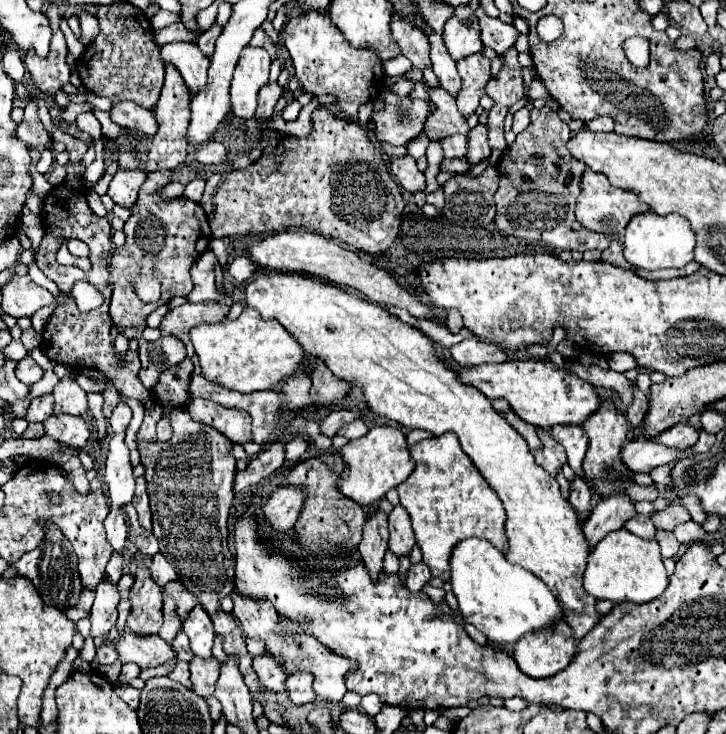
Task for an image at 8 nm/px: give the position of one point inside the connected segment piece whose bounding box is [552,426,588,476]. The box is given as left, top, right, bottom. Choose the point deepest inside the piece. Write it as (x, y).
(575, 442)

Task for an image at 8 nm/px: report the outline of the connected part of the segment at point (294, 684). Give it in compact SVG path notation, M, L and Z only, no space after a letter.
M296 672L296 674L288 676L288 680L286 680L288 696L290 696L290 700L292 700L296 706L314 700L312 680L314 680L314 678L312 678L312 674L308 674L308 672Z

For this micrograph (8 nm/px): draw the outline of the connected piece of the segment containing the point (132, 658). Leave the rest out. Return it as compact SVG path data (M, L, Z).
M128 628L120 634L118 640L108 640L106 644L112 644L118 650L120 660L124 664L134 662L140 668L158 666L158 664L174 658L174 652L172 652L170 644L164 642L160 636L156 636L156 634L136 636L132 632L128 632Z

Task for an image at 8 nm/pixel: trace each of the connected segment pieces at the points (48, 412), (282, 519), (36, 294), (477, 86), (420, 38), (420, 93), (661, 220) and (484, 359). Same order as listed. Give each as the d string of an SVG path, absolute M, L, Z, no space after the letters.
M44 394L44 396L32 398L32 402L28 406L26 420L28 422L44 422L48 416L52 416L52 406L54 406L52 394Z
M278 486L262 508L270 526L276 532L292 530L304 506L304 498L306 492L298 486Z
M14 276L2 288L2 310L12 318L32 318L40 308L52 306L54 296L46 288L32 282L30 276Z
M472 54L458 60L458 72L462 76L462 88L456 96L456 106L464 116L470 116L478 108L490 76L490 60L482 54Z
M394 12L390 28L392 38L402 48L402 54L412 60L412 66L422 70L430 64L430 46L422 28L416 28L416 24L408 24L408 20L404 20L398 12Z
M416 82L412 92L408 94L408 98L412 98L412 100L428 100L430 102L430 90L432 90L432 86L428 86L426 82Z
M642 212L634 216L626 228L624 236L624 258L638 268L658 270L658 268L684 268L690 260L694 260L694 244L696 238L690 230L690 224L678 216L658 216L654 212Z
M476 336L452 346L450 354L464 368L472 368L472 366L480 366L480 364L500 364L500 362L508 360L508 354L500 346L482 342Z

